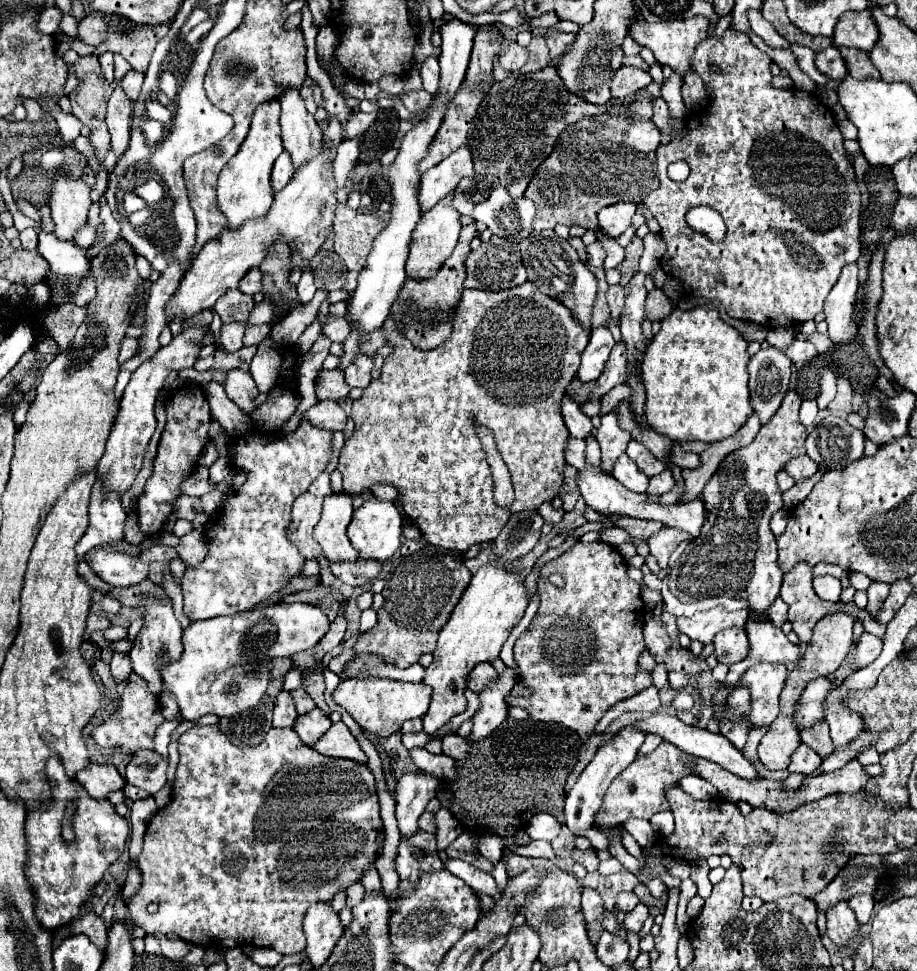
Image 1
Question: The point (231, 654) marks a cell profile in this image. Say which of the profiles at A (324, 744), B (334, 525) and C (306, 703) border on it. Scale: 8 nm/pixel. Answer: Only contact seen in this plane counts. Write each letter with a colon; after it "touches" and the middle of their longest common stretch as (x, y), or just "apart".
A: apart
B: apart
C: apart

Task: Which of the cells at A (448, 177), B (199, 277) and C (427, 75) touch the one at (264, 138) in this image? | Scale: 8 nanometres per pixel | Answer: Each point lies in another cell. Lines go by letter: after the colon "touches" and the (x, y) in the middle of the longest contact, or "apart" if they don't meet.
A: apart
B: touches (254, 217)
C: apart

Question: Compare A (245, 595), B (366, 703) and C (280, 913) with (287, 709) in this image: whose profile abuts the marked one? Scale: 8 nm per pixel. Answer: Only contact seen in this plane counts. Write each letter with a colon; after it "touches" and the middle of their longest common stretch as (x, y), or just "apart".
A: apart
B: apart
C: touches (282, 727)

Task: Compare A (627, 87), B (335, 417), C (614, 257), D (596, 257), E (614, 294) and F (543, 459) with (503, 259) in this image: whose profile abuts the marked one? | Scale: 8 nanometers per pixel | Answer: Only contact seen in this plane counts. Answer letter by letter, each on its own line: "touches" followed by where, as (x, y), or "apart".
A: apart
B: apart
C: apart
D: apart
E: apart
F: touches (495, 290)

